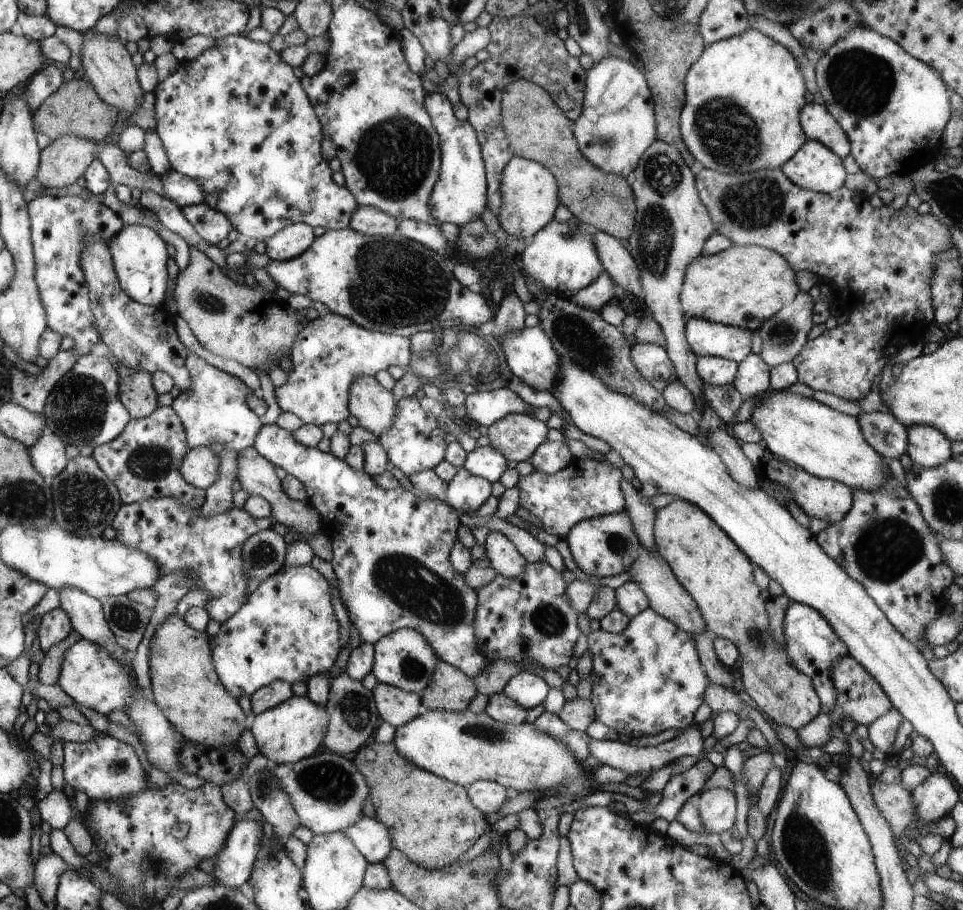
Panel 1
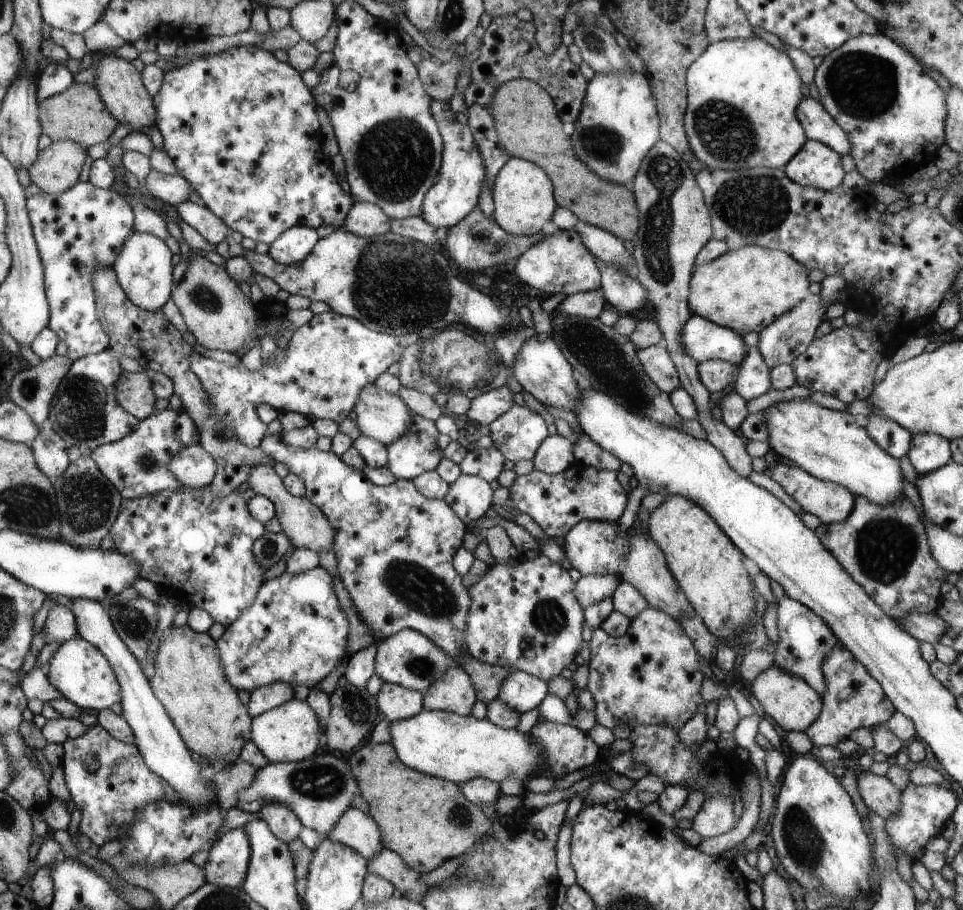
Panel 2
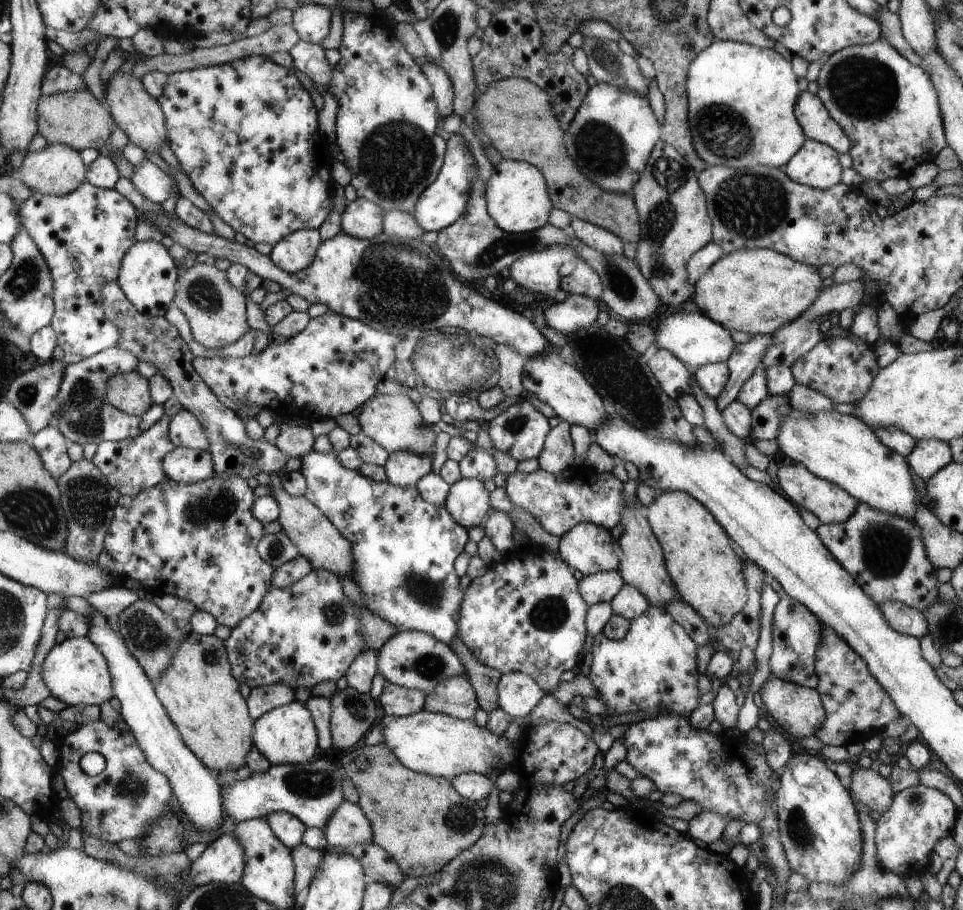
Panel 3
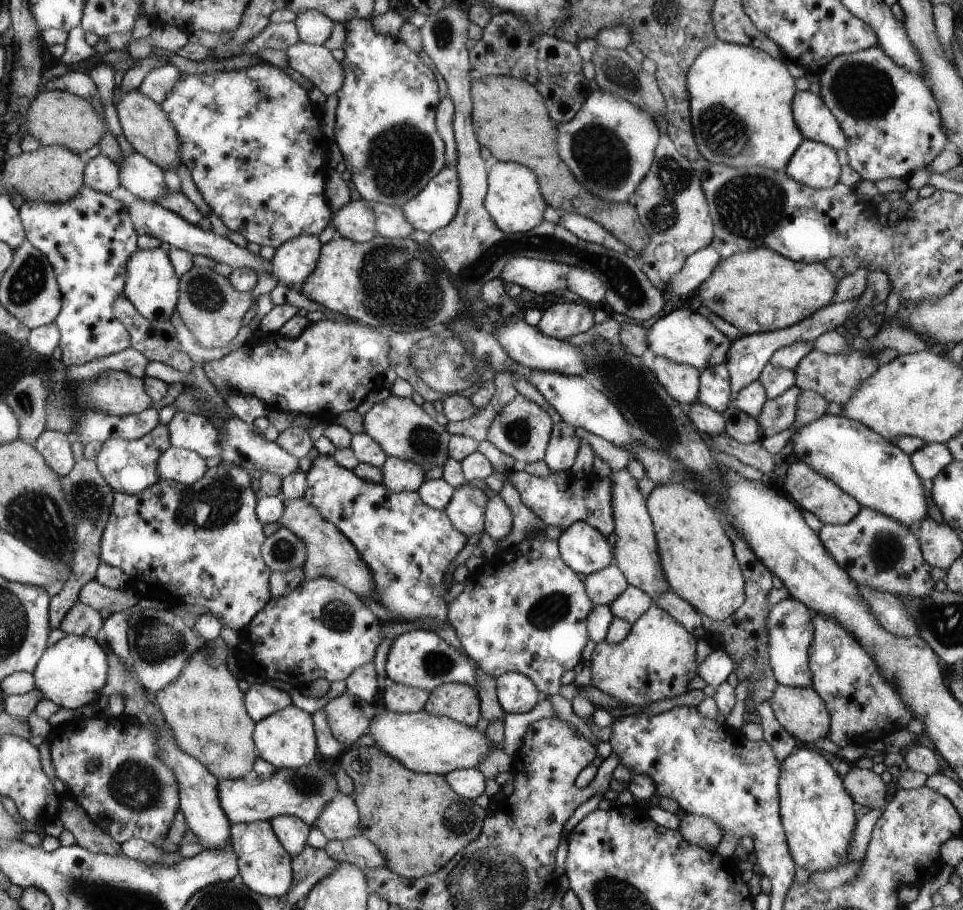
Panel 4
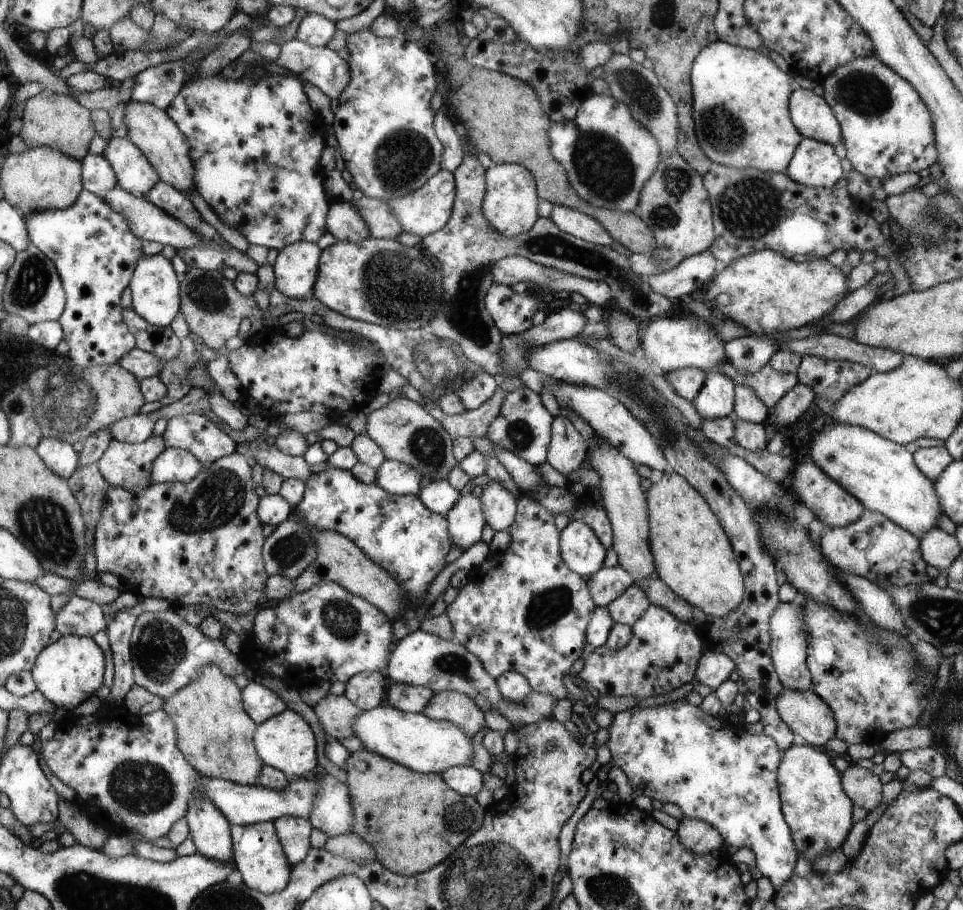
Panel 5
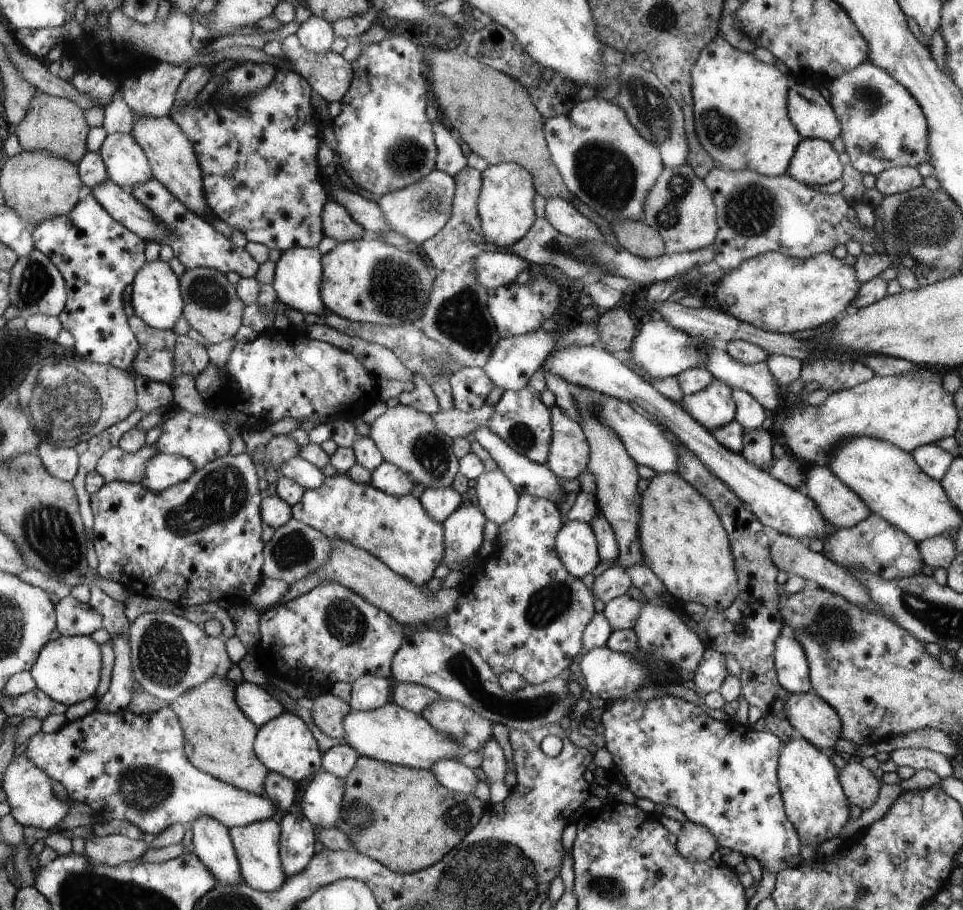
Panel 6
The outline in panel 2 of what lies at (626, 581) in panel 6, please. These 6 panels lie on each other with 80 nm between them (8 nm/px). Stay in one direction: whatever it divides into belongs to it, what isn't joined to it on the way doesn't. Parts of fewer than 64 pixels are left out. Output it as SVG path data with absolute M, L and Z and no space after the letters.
M582 575L575 583L575 596L588 609L604 598L611 598L620 583L617 575Z

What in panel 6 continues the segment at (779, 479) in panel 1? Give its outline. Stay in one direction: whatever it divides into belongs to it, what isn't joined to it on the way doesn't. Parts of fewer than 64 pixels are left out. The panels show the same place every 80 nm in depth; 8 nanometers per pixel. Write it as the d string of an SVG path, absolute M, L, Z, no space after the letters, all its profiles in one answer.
M826 464L809 466L804 474L806 494L816 503L829 524L838 529L853 527L871 513L868 505Z

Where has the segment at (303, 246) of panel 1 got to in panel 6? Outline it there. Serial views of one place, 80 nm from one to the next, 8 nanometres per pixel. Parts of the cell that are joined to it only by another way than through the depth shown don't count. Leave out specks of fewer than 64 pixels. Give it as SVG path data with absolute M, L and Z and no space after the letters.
M292 247L281 252L279 260L275 263L275 275L272 288L276 290L277 298L286 307L296 309L303 314L327 315L328 310L321 298L323 282L323 255L318 247Z

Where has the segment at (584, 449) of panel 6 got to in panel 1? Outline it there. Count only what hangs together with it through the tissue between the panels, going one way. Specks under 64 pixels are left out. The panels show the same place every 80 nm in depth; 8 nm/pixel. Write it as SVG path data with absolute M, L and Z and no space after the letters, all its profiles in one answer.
M548 440L528 462L534 467L535 471L554 475L564 470L573 460L574 457L564 442L550 442Z

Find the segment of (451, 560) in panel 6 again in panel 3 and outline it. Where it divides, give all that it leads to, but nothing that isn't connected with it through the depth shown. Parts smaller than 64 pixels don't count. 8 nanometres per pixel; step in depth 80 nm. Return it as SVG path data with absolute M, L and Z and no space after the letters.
M462 478L451 486L445 505L463 528L470 529L480 525L490 510L490 494L482 480Z

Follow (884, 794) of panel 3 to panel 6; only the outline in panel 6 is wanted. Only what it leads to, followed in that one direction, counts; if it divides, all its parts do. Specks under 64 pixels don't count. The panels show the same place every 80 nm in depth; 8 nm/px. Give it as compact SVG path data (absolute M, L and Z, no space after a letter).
M860 756L848 758L846 766L839 769L838 780L848 802L864 810L876 802L882 786L874 773L862 765Z

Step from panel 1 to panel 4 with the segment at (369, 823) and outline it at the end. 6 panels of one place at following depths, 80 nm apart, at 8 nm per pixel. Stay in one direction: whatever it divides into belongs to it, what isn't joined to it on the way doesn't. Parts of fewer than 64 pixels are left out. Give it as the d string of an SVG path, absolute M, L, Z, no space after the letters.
M337 791L332 800L328 800L319 820L313 825L324 837L330 840L348 840L359 836L362 830L362 818L355 800L342 791Z

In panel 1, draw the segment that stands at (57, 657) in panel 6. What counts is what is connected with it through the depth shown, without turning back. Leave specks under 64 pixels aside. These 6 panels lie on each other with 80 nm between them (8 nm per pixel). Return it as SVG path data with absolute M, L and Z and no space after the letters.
M79 639L74 642L62 658L60 664L60 678L58 686L68 694L78 706L91 708L100 714L108 717L114 710L126 711L128 702L132 695L132 680L128 668L124 670L120 660L112 656L106 648L98 644L92 644L92 641Z

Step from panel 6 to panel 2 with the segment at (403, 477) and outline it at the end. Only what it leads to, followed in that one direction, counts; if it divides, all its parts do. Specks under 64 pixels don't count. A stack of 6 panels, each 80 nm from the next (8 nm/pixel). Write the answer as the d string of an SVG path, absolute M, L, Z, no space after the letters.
M416 415L412 432L386 446L387 468L396 480L412 481L438 467L443 458L443 451L436 445L438 435L432 421Z

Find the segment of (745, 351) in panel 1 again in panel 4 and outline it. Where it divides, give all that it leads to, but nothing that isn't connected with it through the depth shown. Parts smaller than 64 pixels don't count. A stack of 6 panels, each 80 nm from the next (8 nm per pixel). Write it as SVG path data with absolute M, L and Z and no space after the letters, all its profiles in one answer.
M694 305L689 308L677 308L670 314L662 315L647 333L648 348L656 356L674 364L688 364L700 371L725 363L732 342L708 318L701 316Z

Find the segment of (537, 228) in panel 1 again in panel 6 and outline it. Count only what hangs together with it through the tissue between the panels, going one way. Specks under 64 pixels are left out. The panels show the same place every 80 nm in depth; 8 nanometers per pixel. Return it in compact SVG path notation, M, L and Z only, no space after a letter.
M500 163L489 165L483 171L483 188L479 196L478 209L482 217L483 233L489 244L511 247L531 230L537 219L534 214L534 177L523 165Z

